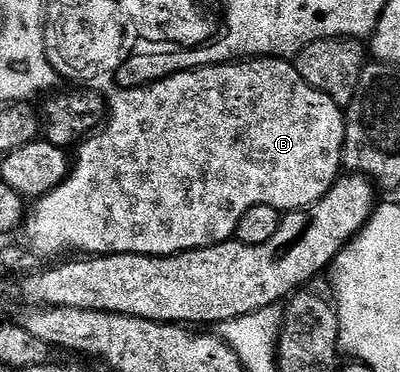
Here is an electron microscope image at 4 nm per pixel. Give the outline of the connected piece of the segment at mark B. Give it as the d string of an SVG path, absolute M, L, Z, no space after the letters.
M243 59L233 63L211 63L175 70L167 79L149 83L146 87L123 87L108 95L108 118L104 126L89 138L81 140L78 156L72 159L70 174L56 189L33 200L24 220L24 232L29 250L39 257L62 255L74 250L86 257L100 255L179 255L192 249L211 247L213 243L229 243L234 239L240 217L252 209L252 205L272 205L283 213L309 209L332 189L343 170L342 150L345 143L346 117L332 97L312 89L304 77L300 77L297 66L285 59Z

